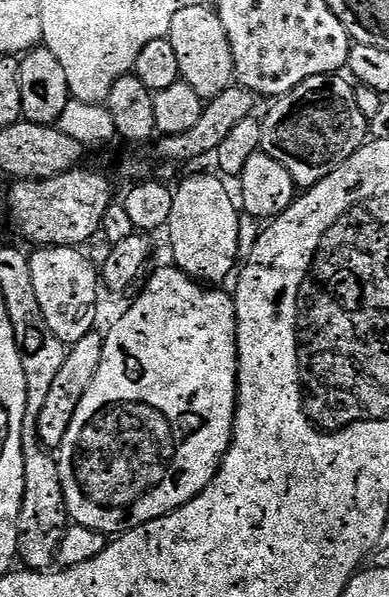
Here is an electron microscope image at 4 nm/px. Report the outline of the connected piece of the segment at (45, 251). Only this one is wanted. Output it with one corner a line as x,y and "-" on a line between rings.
43,246
29,255
32,268
32,285
36,288
36,301
40,303
40,312
44,312
44,320
48,320
48,328
56,332
60,341
73,344
84,340
94,329
96,312
100,301
100,270
82,255
83,251
76,246

